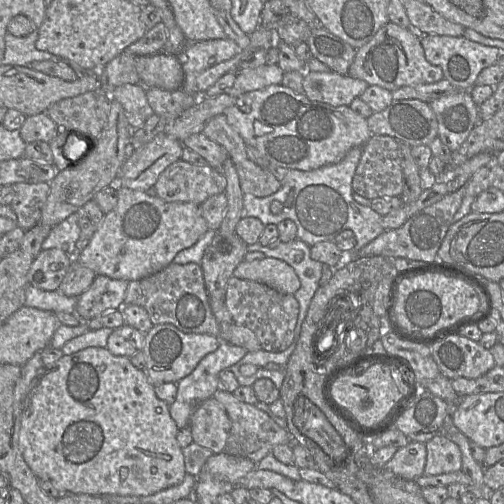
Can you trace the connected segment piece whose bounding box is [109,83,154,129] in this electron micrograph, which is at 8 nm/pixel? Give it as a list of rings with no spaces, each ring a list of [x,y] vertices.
[[[123,84],[112,90],[111,100],[118,101],[124,108],[129,124],[138,129],[154,114],[148,103],[146,88],[141,84]]]

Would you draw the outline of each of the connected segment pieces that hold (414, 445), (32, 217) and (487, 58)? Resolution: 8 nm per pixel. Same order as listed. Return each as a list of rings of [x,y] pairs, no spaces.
[[[410,441],[406,446],[397,449],[384,468],[395,476],[415,481],[424,474],[426,457],[425,443]]]
[[[18,182],[13,188],[15,197],[10,206],[17,216],[18,226],[28,231],[40,223],[50,185],[47,182]]]
[[[420,34],[420,42],[426,59],[435,66],[440,66],[444,79],[461,90],[472,88],[481,71],[494,65],[502,51],[497,47],[486,46],[462,36],[448,36],[437,34]]]

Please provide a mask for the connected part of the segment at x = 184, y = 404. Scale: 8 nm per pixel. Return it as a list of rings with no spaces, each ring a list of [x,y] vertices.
[[[221,341],[214,352],[203,357],[189,375],[176,383],[177,395],[169,412],[179,429],[189,427],[195,404],[211,398],[219,389],[219,373],[247,353],[243,347]]]

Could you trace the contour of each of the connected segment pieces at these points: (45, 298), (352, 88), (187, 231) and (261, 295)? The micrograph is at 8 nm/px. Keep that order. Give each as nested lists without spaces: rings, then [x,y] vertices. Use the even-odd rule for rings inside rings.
[[[29,284],[25,289],[24,305],[43,311],[74,314],[78,298],[64,295],[62,291],[45,291]]]
[[[304,70],[303,88],[305,95],[318,102],[332,106],[346,105],[360,97],[369,84],[361,79],[334,71]]]
[[[117,187],[116,207],[105,214],[88,245],[75,254],[96,275],[133,281],[161,271],[176,254],[194,245],[208,230],[200,205],[166,202],[146,191]]]
[[[232,276],[226,284],[224,303],[232,321],[251,329],[263,350],[281,352],[291,344],[299,314],[299,304],[294,295],[282,294],[262,283]]]

